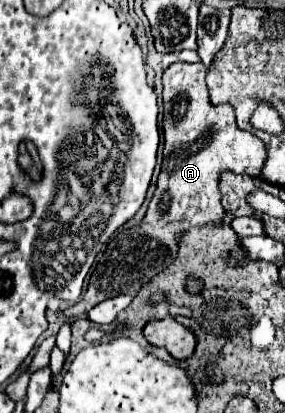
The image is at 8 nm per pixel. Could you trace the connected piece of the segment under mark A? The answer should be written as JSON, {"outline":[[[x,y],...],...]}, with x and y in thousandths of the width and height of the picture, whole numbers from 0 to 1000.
{"outline":[[[621,148],[572,177],[579,366],[572,366],[565,419],[551,433],[551,458],[537,467],[537,482],[516,501],[502,535],[481,550],[404,564],[396,588],[382,579],[368,608],[354,608],[333,622],[305,705],[284,729],[270,729],[263,738],[228,748],[235,768],[291,768],[312,748],[326,748],[340,734],[354,734],[382,719],[411,719],[432,709],[481,714],[495,690],[523,685],[551,661],[579,656],[607,637],[607,622],[621,622],[621,608],[628,608],[621,569],[635,569],[635,559],[663,559],[663,550],[712,550],[719,542],[775,545],[786,506],[761,438],[768,438],[768,419],[782,409],[818,414],[818,419],[916,429],[916,404],[930,400],[930,346],[909,332],[895,332],[888,322],[846,317],[832,308],[818,259],[804,259],[804,249],[775,249],[775,254],[740,249],[733,220],[719,206],[719,182],[726,182],[726,167],[712,162],[705,148],[691,148],[691,153]]]}

